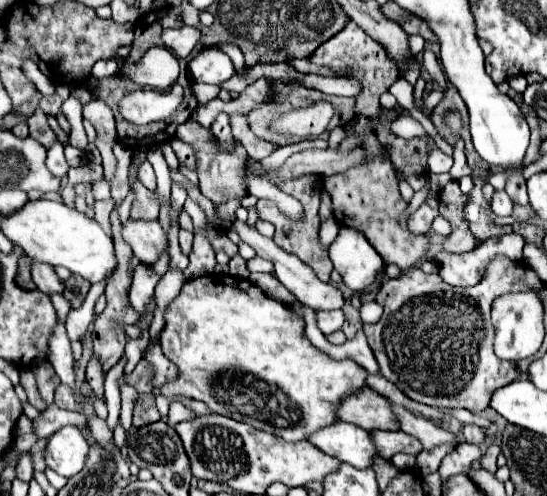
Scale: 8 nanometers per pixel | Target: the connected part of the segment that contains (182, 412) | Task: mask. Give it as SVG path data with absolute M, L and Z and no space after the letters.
M174 401L174 403L170 405L168 425L170 425L170 427L174 427L176 423L180 423L180 421L190 421L190 419L194 419L194 417L196 417L196 413L194 413L194 411L190 411L188 407L184 407L180 401Z

